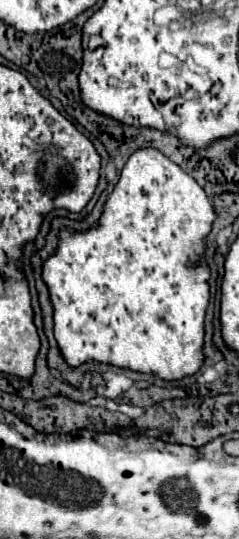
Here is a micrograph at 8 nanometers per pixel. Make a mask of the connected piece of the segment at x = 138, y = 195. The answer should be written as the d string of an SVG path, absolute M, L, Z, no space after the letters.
M138 149L132 153L132 157L126 161L126 165L120 171L120 179L114 187L114 191L108 195L104 203L104 211L98 219L98 225L88 231L70 231L62 229L58 235L58 247L54 253L42 263L42 279L50 291L50 301L54 309L54 337L58 341L58 349L62 359L68 367L80 367L82 363L106 363L122 369L132 369L138 373L156 375L164 381L176 381L184 379L188 375L194 375L202 363L204 363L204 317L210 301L210 267L206 265L204 251L206 251L206 235L212 229L212 223L216 219L214 205L206 197L204 189L188 175L184 173L176 163L172 163L166 155L162 155L158 149Z

